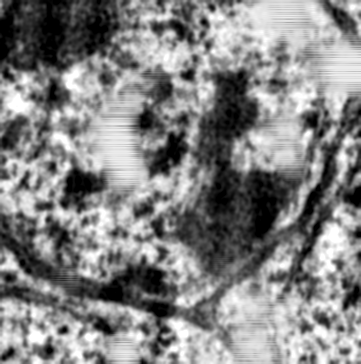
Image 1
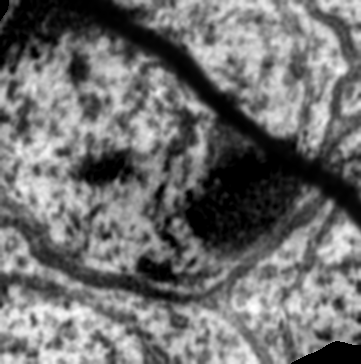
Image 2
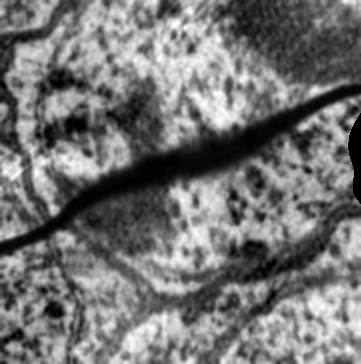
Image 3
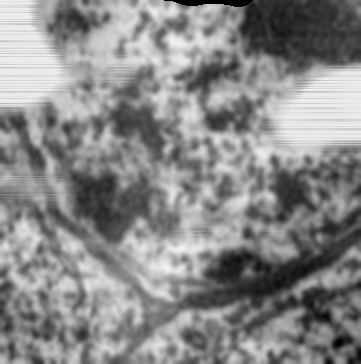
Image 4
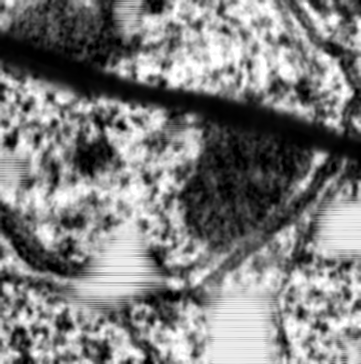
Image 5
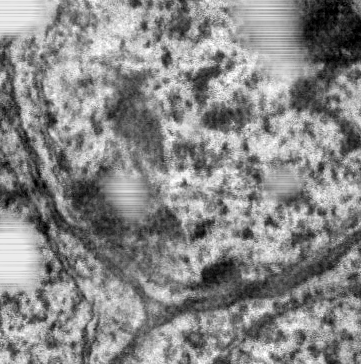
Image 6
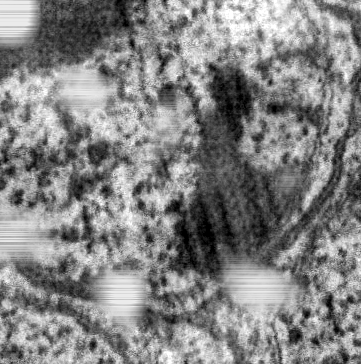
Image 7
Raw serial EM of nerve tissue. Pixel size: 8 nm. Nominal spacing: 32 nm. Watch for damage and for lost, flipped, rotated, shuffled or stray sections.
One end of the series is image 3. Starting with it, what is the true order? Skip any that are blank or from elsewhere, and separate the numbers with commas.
3, 7, 5, 2, 1, 6, 4

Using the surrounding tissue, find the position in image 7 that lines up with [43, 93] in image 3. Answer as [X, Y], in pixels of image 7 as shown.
[326, 71]

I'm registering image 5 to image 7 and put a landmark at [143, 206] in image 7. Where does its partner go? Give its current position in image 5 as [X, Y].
[148, 181]

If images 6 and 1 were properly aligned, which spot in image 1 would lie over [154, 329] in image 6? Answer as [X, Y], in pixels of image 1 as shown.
[206, 329]

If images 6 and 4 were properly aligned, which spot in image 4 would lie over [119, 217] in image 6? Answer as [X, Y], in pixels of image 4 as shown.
[119, 217]

